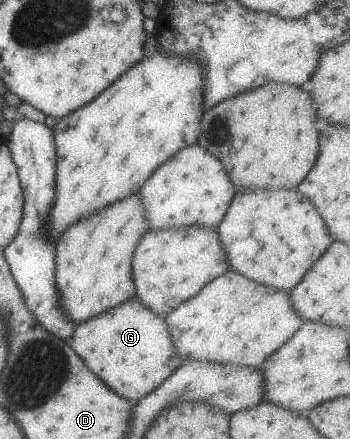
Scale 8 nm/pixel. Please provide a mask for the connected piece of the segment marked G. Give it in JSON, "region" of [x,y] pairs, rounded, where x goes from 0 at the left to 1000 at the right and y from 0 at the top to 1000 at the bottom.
{"region":[[[386,672],[226,733],[194,779],[266,854],[377,918],[466,872],[523,827],[497,797],[469,724],[420,704]]]}

